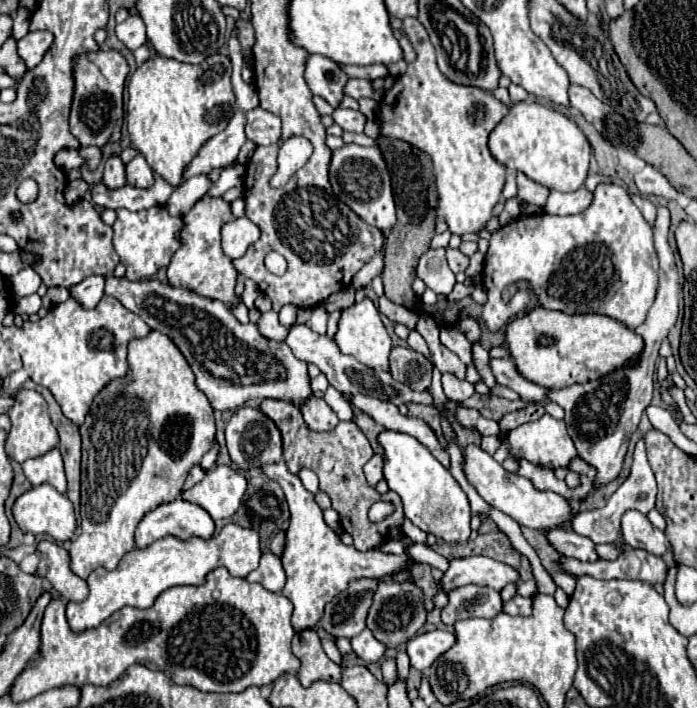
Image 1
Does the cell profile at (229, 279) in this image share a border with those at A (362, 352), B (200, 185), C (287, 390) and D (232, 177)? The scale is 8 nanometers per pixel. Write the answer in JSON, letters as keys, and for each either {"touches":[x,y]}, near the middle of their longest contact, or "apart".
{"A":"apart","B":{"touches":[194,204]},"C":{"touches":[198,293]},"D":{"touches":[214,196]}}

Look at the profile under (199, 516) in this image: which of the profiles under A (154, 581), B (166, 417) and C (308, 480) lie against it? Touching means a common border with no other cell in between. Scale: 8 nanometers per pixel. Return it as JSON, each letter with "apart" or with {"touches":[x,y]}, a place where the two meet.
{"A":{"touches":[178,538]},"B":{"touches":[147,512]},"C":"apart"}

